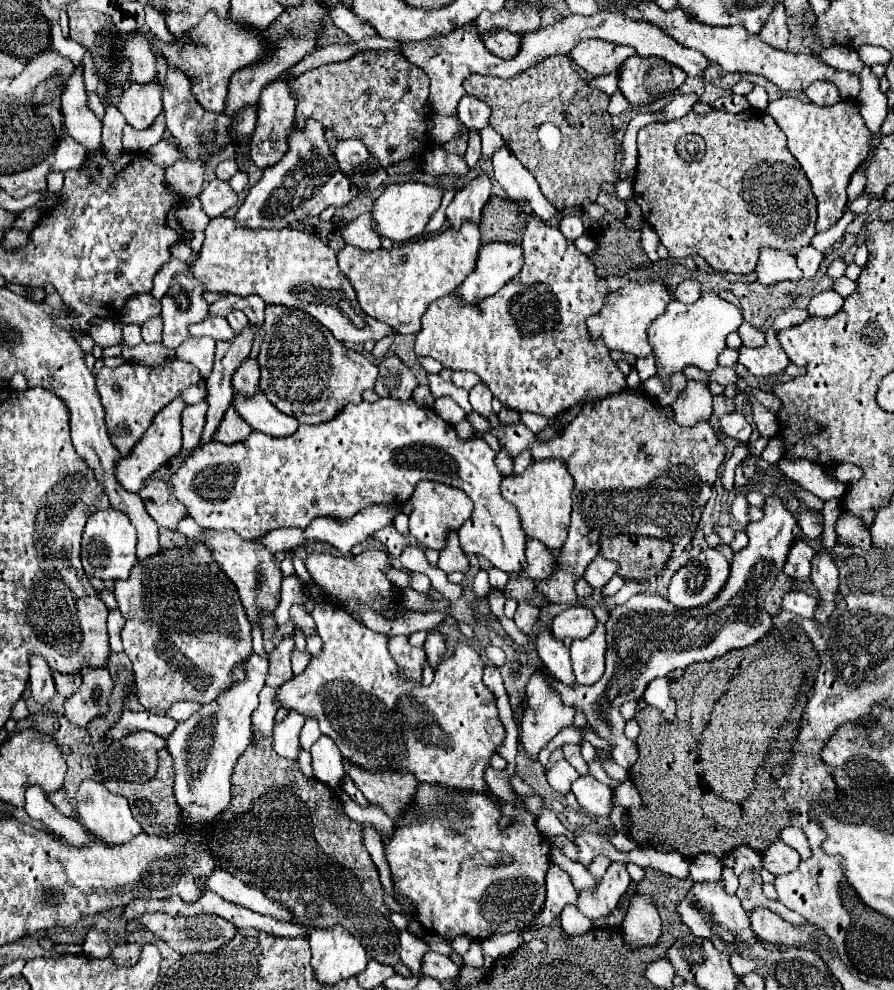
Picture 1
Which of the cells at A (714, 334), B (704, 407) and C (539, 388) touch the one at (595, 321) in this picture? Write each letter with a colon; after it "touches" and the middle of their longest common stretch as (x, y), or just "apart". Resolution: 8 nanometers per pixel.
A: touches (650, 323)
B: apart
C: touches (587, 329)

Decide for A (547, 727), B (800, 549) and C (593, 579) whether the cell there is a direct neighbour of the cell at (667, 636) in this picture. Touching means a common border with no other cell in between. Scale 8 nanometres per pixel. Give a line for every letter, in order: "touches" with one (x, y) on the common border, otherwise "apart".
A: touches (559, 692)
B: touches (789, 551)
C: apart

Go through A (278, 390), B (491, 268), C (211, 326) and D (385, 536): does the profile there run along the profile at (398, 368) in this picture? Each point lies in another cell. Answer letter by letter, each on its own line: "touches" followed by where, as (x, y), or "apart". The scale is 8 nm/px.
A: touches (377, 375)
B: apart
C: apart
D: apart

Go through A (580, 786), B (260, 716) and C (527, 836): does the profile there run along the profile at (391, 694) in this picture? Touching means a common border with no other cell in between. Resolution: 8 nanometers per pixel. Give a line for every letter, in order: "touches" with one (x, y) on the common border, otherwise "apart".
A: apart
B: touches (275, 699)
C: touches (452, 787)

